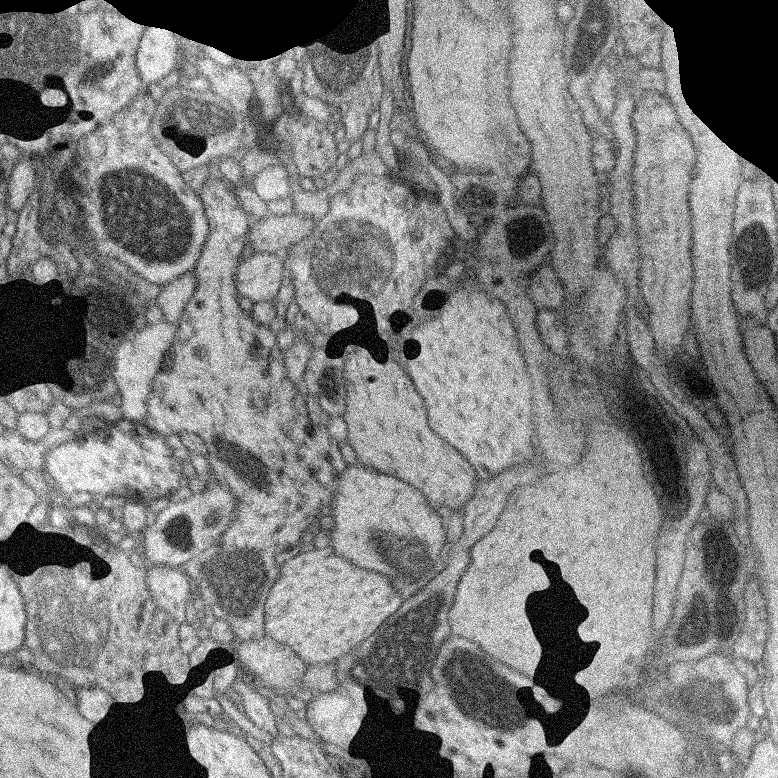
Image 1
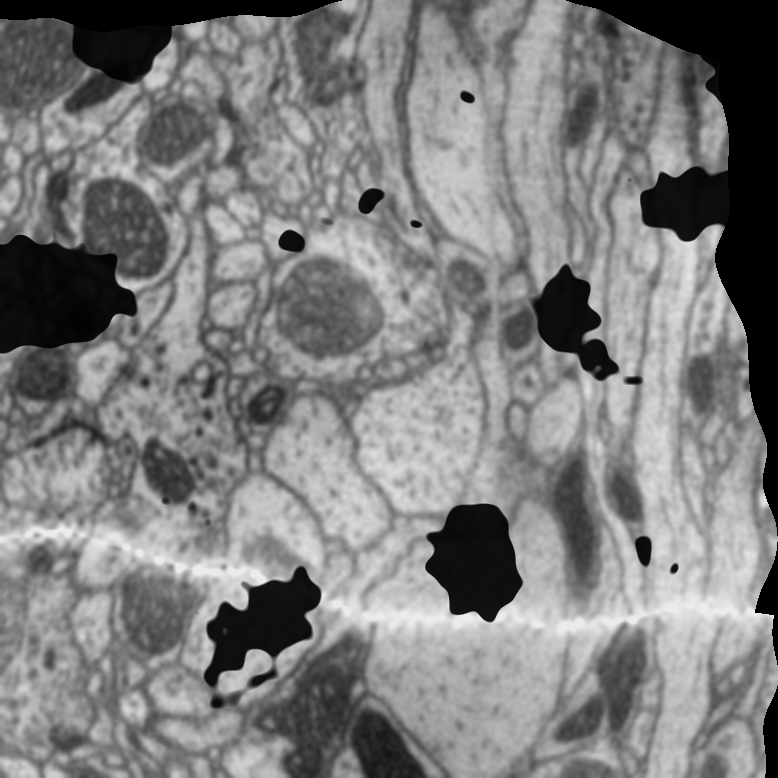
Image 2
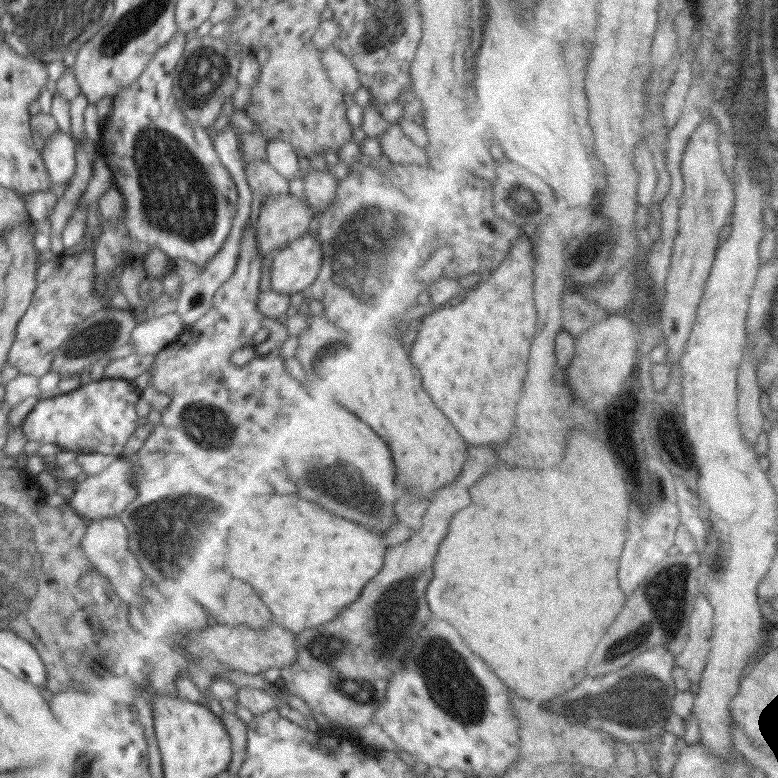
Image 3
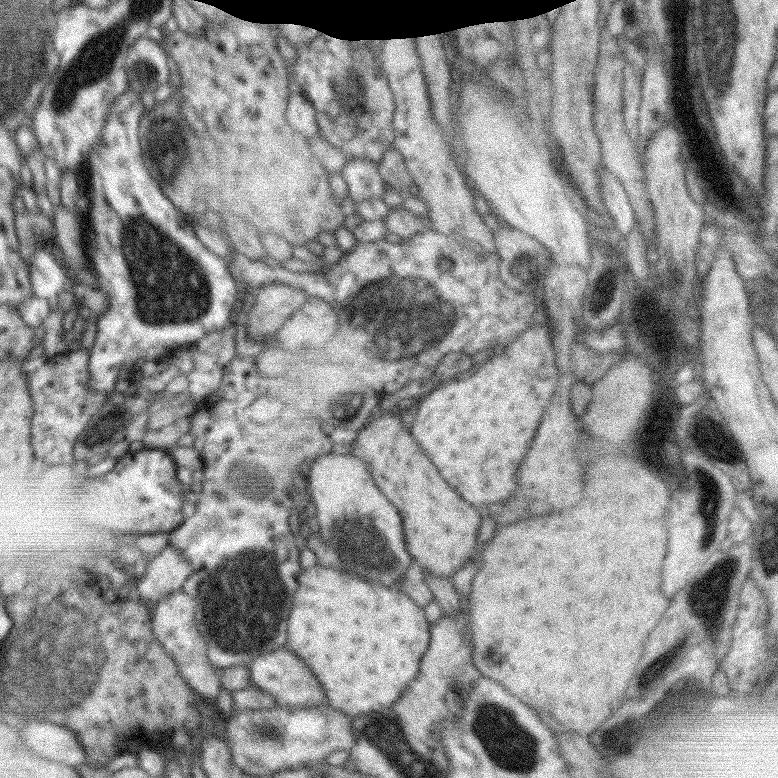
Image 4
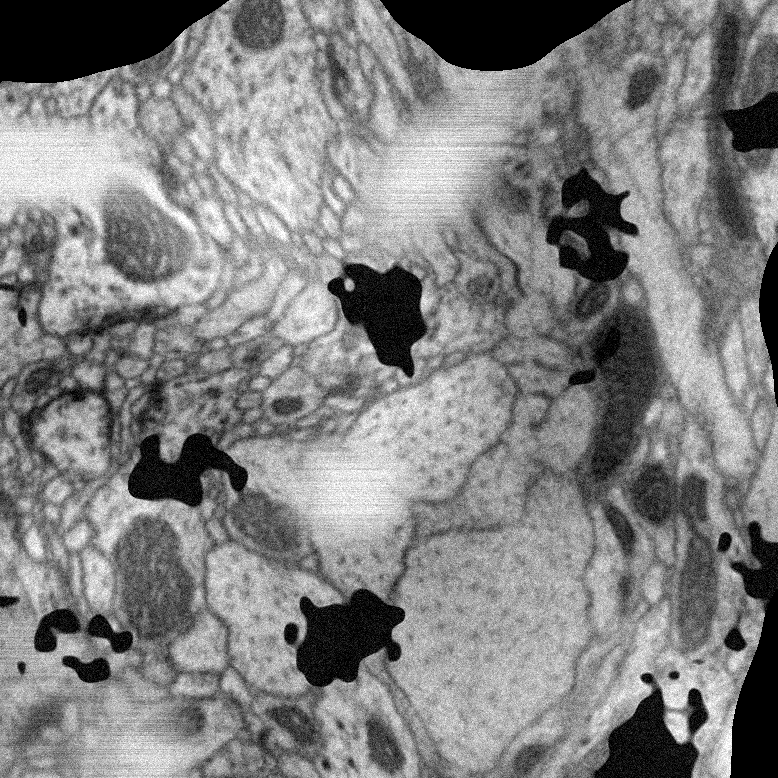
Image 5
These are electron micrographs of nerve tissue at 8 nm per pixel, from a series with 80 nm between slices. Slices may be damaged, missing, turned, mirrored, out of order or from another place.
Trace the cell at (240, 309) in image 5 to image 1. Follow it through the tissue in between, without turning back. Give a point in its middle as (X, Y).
(280, 233)

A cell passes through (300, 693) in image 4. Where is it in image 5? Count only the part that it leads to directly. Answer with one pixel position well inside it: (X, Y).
(204, 649)

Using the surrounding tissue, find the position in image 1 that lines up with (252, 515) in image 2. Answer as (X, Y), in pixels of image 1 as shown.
(353, 502)

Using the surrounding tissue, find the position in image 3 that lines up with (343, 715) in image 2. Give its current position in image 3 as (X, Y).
(411, 643)

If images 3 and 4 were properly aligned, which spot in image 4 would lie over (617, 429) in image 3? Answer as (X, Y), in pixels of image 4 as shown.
(653, 448)

